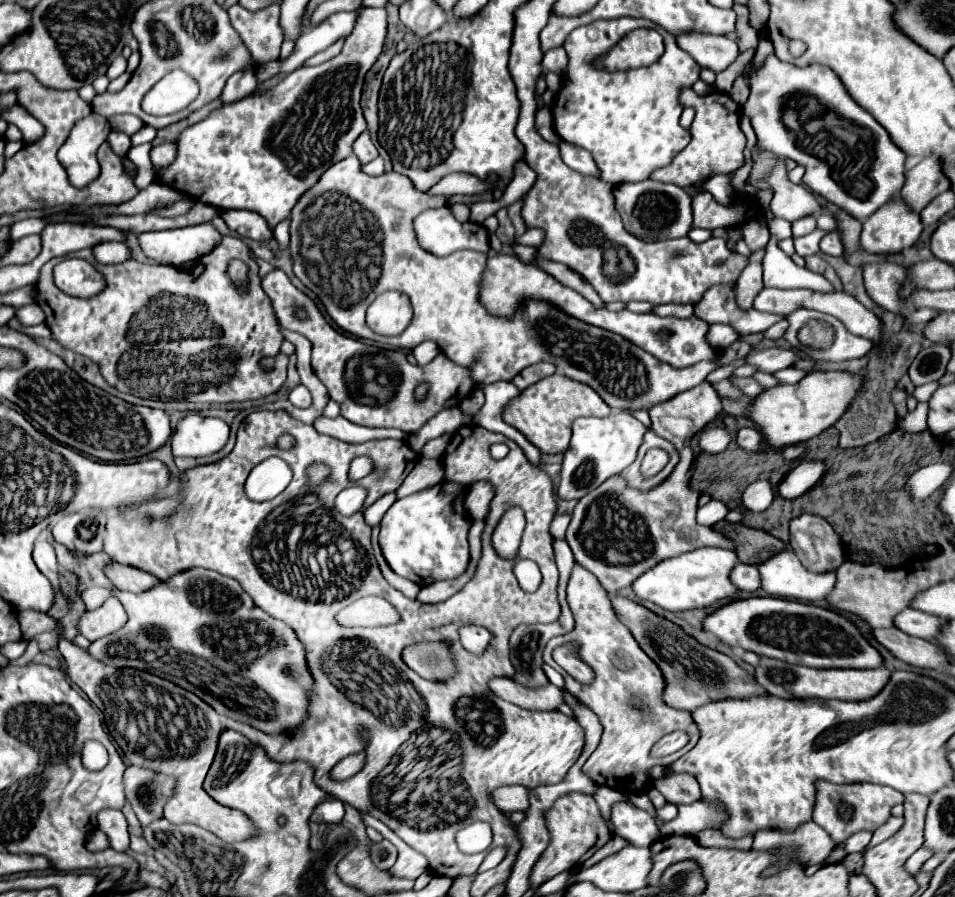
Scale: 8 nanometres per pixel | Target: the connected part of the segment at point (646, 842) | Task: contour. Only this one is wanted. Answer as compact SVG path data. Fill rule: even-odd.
M628 800L612 806L612 822L616 826L616 834L634 846L652 846L660 838L656 818L650 812L636 808Z

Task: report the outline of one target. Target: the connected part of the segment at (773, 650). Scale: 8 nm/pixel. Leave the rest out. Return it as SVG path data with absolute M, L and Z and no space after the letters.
M748 598L732 602L704 620L704 628L718 640L756 652L760 656L778 658L788 664L802 666L836 666L836 668L880 668L884 664L880 652L862 636L860 628L830 608L802 604L784 598Z

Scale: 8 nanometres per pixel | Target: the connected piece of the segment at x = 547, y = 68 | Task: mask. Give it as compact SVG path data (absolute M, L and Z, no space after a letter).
M556 46L548 52L544 52L542 68L544 68L544 72L558 72L562 76L566 72L566 62L568 62L568 56L566 56L564 46Z

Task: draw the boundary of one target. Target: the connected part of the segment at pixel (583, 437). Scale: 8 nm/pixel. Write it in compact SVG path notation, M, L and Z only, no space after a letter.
M612 412L606 418L578 418L572 428L570 448L564 454L562 470L560 470L560 484L558 484L558 498L560 500L580 500L610 476L620 474L628 464L634 462L636 452L642 444L642 436L646 426L628 412Z

